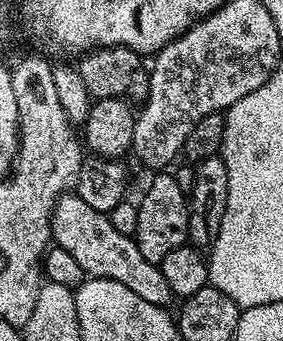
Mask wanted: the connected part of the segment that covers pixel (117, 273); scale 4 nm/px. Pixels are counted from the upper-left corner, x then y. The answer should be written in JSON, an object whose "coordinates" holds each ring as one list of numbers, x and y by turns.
{"coordinates":[[75,193,64,195,52,210,52,238,55,246,66,249,66,253,82,265,85,276,118,281,118,285,126,285,130,293,142,297,142,301,150,301,150,305,167,308,168,302,173,302,174,296,170,285,166,285,166,277,162,277,157,264,142,257,142,249,138,249,135,238,129,232,114,229,105,212,90,209,90,205]]}

